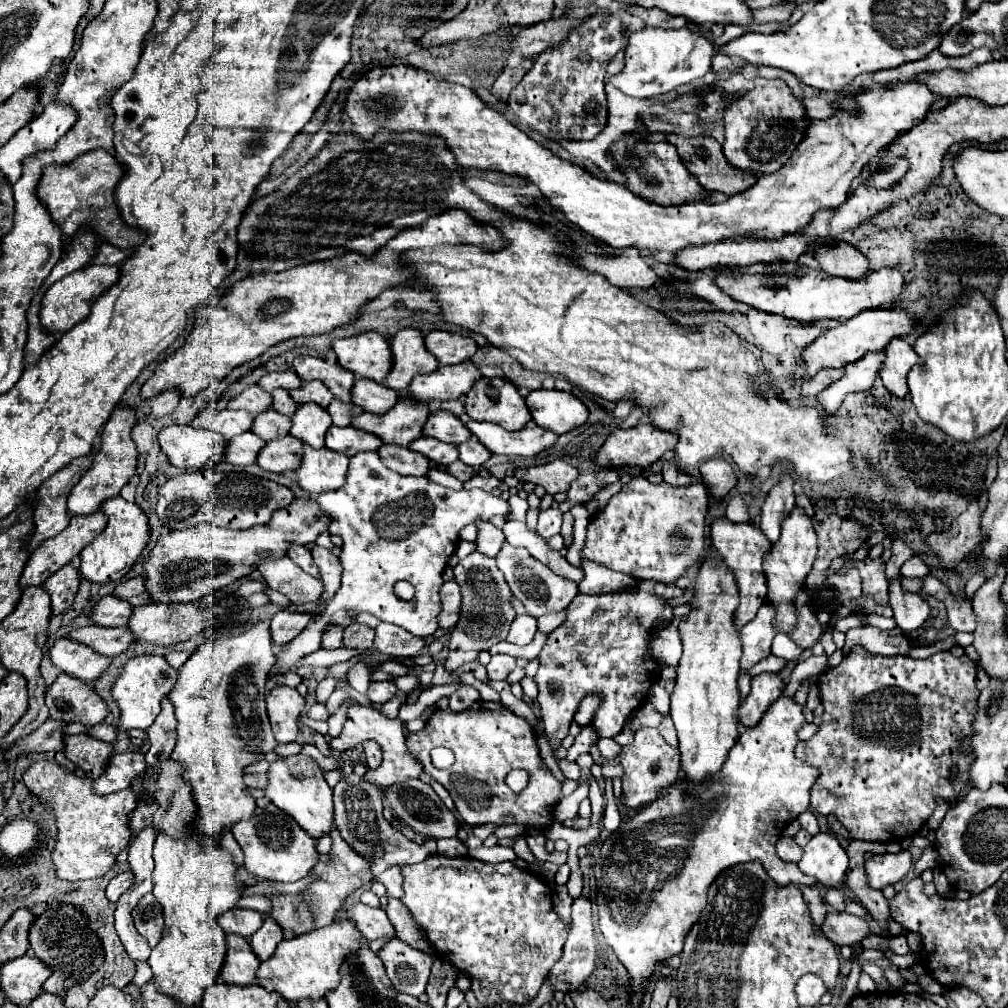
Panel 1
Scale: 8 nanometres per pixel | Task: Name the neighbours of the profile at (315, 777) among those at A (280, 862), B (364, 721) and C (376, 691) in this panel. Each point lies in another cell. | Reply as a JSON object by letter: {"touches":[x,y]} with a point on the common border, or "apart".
{"A":{"touches":[294,819]},"B":"apart","C":"apart"}

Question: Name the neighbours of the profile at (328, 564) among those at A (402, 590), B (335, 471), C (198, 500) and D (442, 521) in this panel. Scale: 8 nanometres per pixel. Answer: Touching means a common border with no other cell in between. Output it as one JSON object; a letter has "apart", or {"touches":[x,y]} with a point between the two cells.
{"A":"apart","B":"apart","C":"apart","D":{"touches":[335,591]}}

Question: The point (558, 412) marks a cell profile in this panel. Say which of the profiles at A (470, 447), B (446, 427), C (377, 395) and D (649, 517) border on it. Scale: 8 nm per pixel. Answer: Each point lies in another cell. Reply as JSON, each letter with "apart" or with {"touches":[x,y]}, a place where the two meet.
{"A":"apart","B":"apart","C":"apart","D":"apart"}

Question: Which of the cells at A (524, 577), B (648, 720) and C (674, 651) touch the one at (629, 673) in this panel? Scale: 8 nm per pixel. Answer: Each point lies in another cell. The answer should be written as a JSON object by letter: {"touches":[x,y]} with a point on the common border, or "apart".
{"A":{"touches":[571,601]},"B":{"touches":[629,718]},"C":{"touches":[651,651]}}

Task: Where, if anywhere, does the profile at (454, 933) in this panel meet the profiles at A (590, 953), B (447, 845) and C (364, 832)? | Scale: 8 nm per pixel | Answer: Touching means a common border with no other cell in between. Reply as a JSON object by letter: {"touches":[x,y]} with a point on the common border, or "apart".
{"A":{"touches":[562,951]},"B":{"touches":[451,856]},"C":{"touches":[426,856]}}

